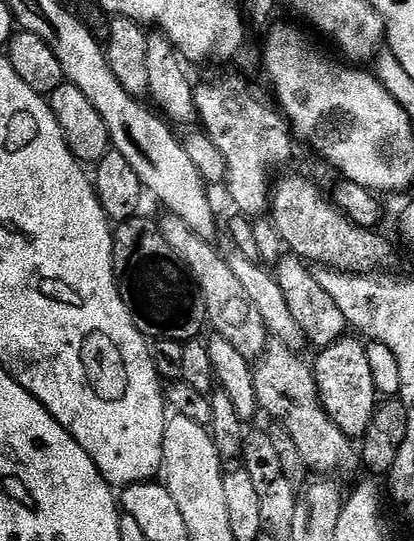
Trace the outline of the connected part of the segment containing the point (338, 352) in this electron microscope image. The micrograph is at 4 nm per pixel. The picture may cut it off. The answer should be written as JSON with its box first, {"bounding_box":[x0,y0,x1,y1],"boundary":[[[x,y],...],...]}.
{"bounding_box":[312,336,380,440],"boundary":[[[343,336],[330,346],[317,351],[318,359],[313,359],[312,369],[320,404],[324,412],[351,440],[361,439],[362,433],[372,424],[372,416],[378,407],[380,395],[376,384],[372,384],[372,371],[368,369],[367,343],[361,337]]]}

